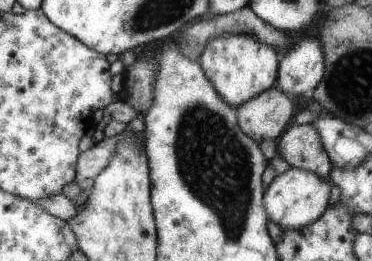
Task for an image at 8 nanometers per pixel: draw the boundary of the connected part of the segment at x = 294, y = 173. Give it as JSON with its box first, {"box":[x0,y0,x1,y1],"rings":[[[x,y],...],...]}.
{"box":[262,167,334,231],"rings":[[[289,167],[283,173],[273,177],[262,194],[262,202],[267,220],[271,220],[284,231],[303,228],[321,217],[334,194],[333,184],[330,181],[326,181],[313,171]]]}

